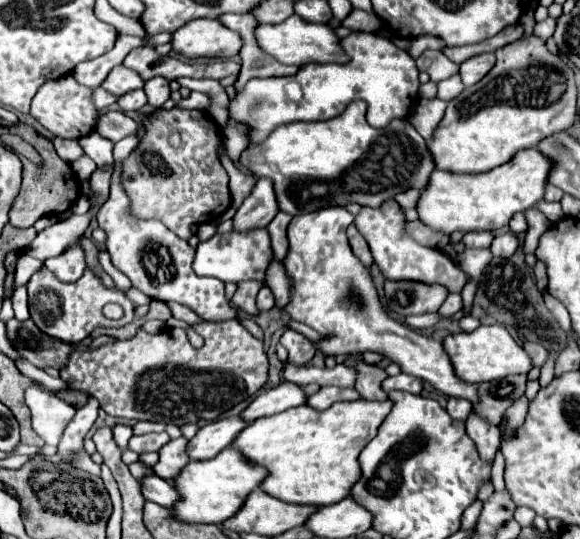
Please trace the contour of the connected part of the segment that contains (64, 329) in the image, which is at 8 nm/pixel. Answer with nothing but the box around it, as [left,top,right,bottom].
[26,267,134,345]

